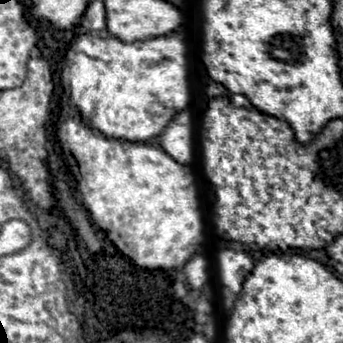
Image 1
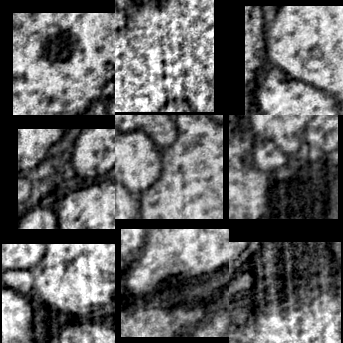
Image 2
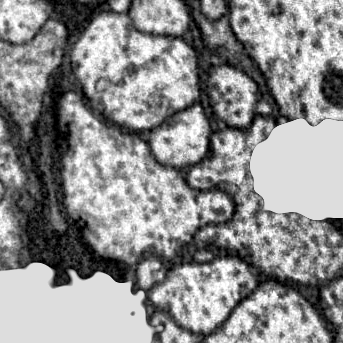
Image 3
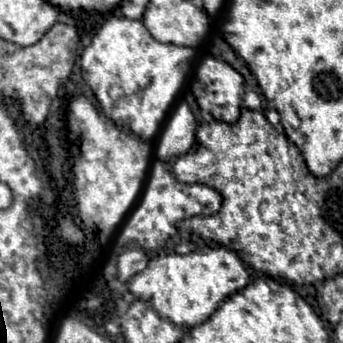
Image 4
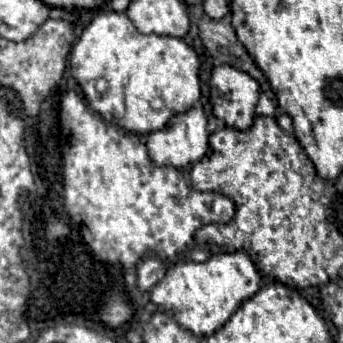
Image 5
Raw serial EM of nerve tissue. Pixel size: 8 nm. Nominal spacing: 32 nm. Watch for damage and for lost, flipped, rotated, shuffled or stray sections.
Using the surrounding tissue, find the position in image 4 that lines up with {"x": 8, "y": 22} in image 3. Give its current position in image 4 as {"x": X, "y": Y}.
{"x": 14, "y": 25}

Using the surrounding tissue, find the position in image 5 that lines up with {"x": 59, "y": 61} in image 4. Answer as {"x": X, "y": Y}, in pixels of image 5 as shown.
{"x": 51, "y": 57}

